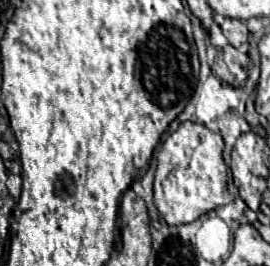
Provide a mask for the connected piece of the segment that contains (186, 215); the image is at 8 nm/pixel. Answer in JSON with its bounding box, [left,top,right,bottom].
[153,122,231,226]

